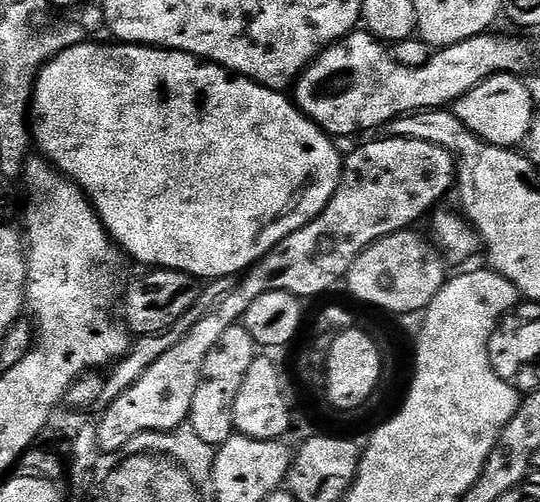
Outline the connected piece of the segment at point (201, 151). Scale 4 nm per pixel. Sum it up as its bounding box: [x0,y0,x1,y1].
[28,42,343,282]

